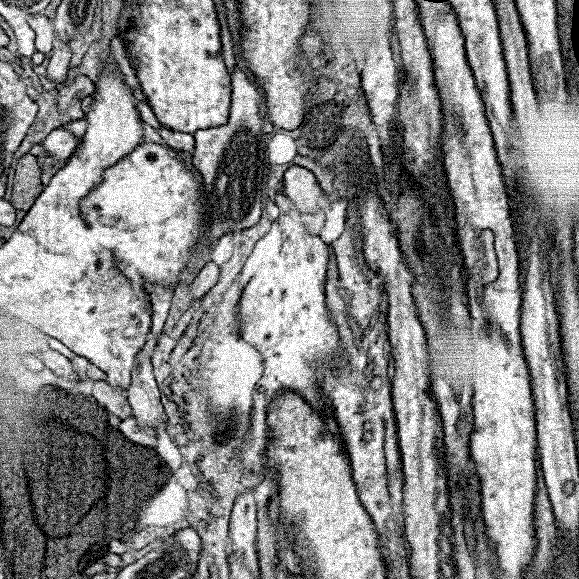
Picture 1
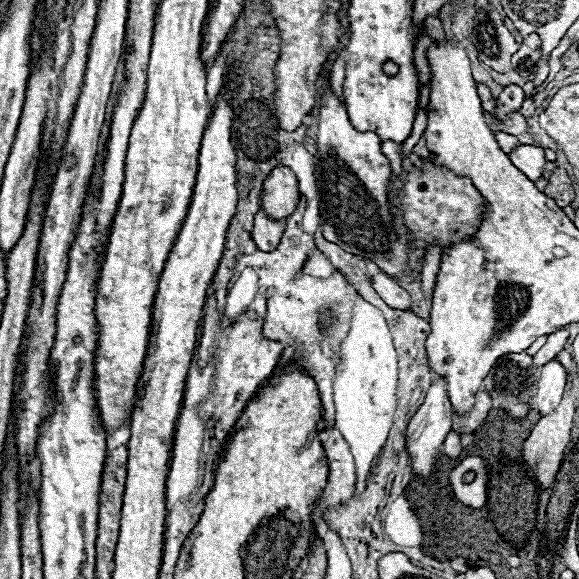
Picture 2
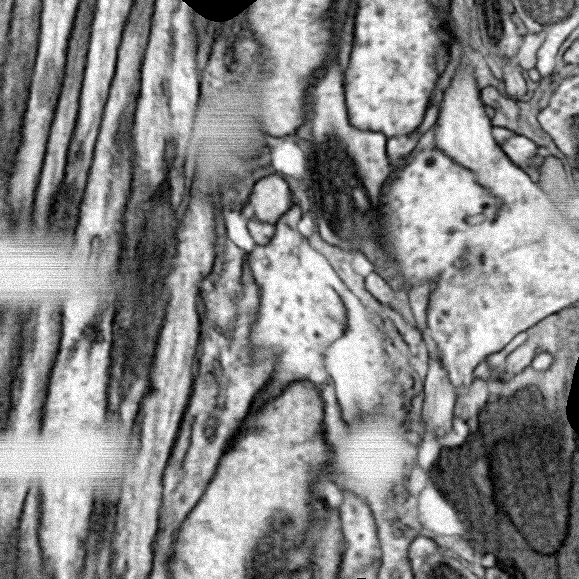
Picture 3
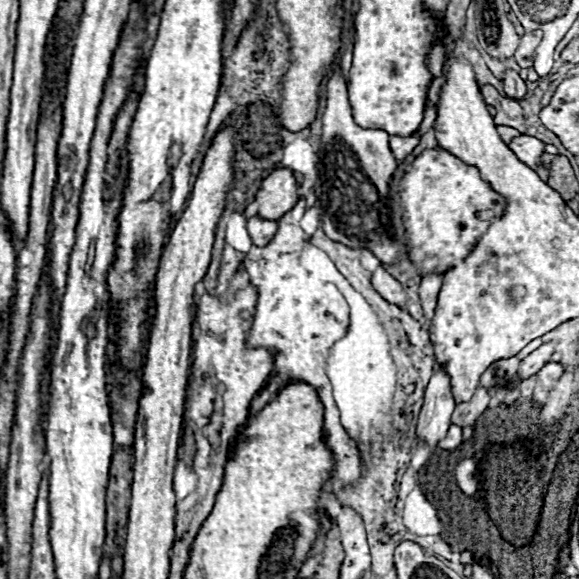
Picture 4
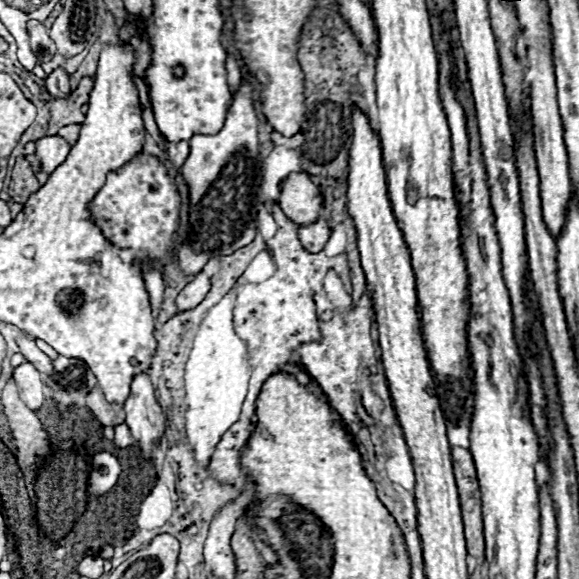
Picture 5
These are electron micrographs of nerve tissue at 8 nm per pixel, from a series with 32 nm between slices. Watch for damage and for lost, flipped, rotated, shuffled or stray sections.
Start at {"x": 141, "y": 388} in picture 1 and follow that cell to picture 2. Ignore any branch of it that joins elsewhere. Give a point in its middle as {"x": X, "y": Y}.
{"x": 427, "y": 430}

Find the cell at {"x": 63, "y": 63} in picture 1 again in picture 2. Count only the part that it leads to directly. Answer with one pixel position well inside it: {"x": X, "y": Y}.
{"x": 513, "y": 97}

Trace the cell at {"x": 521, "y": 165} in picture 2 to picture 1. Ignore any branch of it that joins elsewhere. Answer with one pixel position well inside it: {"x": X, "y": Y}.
{"x": 61, "y": 142}

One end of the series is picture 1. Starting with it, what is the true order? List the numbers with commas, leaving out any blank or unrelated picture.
1, 3, 4, 5, 2

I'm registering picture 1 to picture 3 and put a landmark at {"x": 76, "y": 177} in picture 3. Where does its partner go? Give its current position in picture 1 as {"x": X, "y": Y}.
{"x": 512, "y": 171}

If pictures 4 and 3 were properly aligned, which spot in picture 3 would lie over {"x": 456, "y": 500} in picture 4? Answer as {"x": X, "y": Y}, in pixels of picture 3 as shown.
{"x": 473, "y": 501}

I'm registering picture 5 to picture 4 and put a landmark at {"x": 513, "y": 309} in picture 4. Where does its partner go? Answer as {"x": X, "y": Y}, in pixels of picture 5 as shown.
{"x": 68, "y": 313}

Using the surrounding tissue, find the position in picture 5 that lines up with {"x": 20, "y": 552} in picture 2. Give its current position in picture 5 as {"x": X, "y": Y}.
{"x": 559, "y": 553}

